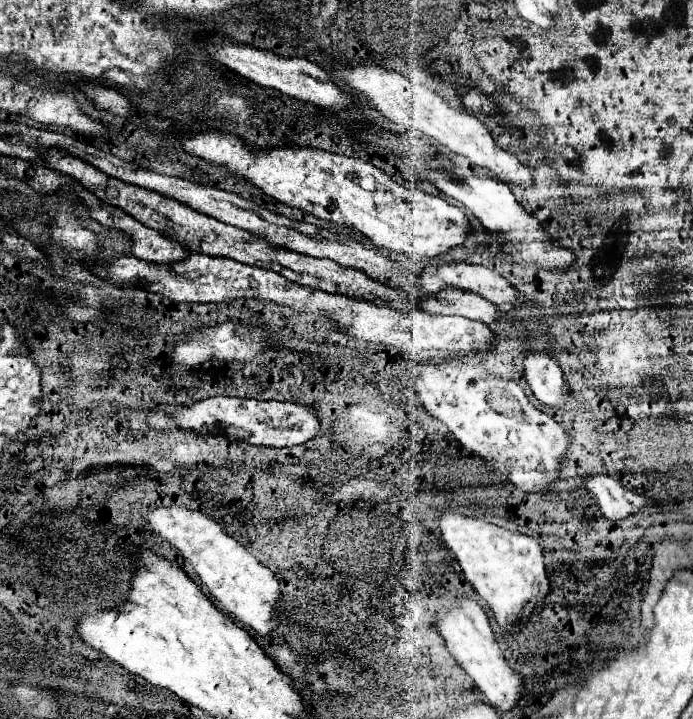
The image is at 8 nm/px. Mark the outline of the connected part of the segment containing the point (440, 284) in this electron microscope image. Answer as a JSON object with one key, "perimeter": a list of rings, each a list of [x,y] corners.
{"perimeter":[[[457,260],[449,264],[437,262],[437,264],[429,264],[419,278],[421,278],[421,288],[433,294],[443,290],[445,286],[457,286],[475,292],[497,306],[519,304],[519,298],[515,290],[509,286],[509,282],[487,266],[467,264]]]}

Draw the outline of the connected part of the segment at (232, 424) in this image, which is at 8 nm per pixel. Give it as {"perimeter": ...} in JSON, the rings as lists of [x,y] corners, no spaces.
{"perimeter":[[[215,396],[201,402],[195,402],[189,408],[171,410],[169,418],[165,410],[155,410],[149,414],[147,420],[153,428],[189,428],[197,432],[211,432],[229,436],[229,440],[239,438],[249,444],[263,444],[263,446],[297,446],[321,434],[321,422],[311,406],[295,404],[295,402],[259,402],[259,400],[245,400],[245,398],[229,398],[229,396]]]}

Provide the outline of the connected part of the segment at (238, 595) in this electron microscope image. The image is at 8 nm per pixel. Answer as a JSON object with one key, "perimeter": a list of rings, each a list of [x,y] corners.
{"perimeter":[[[159,506],[149,510],[145,520],[155,534],[175,546],[179,554],[193,566],[209,594],[225,608],[227,614],[245,626],[251,626],[261,636],[267,636],[271,630],[275,630],[273,616],[281,604],[281,590],[275,574],[237,540],[233,540],[213,518],[187,506]]]}

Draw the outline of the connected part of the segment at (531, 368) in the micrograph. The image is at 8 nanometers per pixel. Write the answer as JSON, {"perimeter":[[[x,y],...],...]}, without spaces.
{"perimeter":[[[531,354],[525,360],[525,378],[539,402],[547,408],[563,408],[569,400],[559,364],[547,354]]]}

